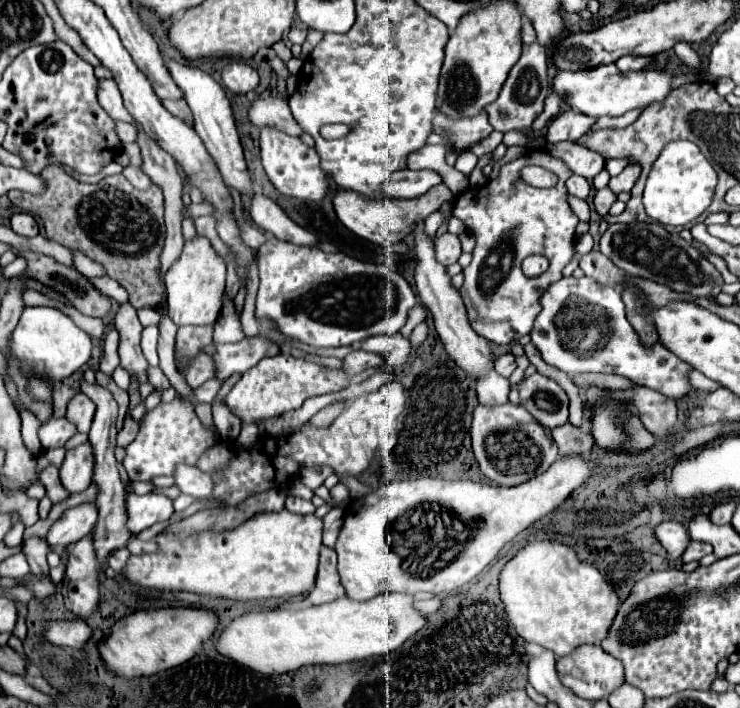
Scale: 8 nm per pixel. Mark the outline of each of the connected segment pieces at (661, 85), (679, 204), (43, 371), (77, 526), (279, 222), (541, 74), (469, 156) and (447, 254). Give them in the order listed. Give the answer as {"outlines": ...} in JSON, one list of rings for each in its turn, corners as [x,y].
{"outlines":[[[[600,65],[594,69],[584,71],[558,71],[552,83],[552,89],[560,95],[564,95],[566,103],[570,103],[572,109],[592,115],[592,117],[620,117],[634,109],[644,109],[654,101],[664,101],[672,91],[672,83],[678,75],[674,71],[660,71],[660,69],[640,69],[630,73],[620,73],[616,65]]],[[[674,141],[654,161],[644,189],[644,207],[650,219],[660,225],[688,225],[704,213],[712,201],[716,171],[692,141]]],[[[24,307],[22,317],[10,337],[10,349],[14,355],[8,359],[8,373],[18,385],[18,365],[44,377],[50,379],[52,383],[70,377],[74,371],[78,371],[84,363],[88,363],[90,353],[92,353],[92,339],[88,333],[84,333],[66,313],[54,307]]],[[[82,503],[64,511],[64,515],[46,533],[46,543],[56,549],[64,549],[82,537],[86,537],[96,523],[96,507],[92,503]]],[[[262,193],[252,195],[248,213],[260,229],[264,229],[266,233],[270,231],[280,241],[288,241],[296,245],[314,245],[318,241],[310,231],[296,225],[270,197]]],[[[538,43],[524,45],[522,57],[518,59],[518,63],[508,73],[508,79],[500,91],[500,97],[486,107],[492,127],[500,133],[508,133],[512,129],[528,131],[532,127],[532,123],[536,121],[536,117],[542,113],[544,99],[548,97],[548,91],[550,91],[550,83],[548,83],[546,49],[540,47]]],[[[467,150],[458,156],[455,168],[465,175],[470,175],[477,163],[478,157],[476,157],[471,151]]],[[[444,233],[440,237],[434,237],[434,251],[436,251],[436,261],[442,265],[452,265],[458,261],[462,249],[460,249],[460,239],[454,233]]]]}

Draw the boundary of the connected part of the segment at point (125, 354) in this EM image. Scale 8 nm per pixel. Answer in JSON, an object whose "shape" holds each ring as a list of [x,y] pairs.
{"shape":[[[126,303],[120,305],[116,313],[116,329],[120,333],[120,345],[118,345],[118,355],[120,355],[120,367],[126,369],[132,377],[138,379],[138,383],[148,383],[148,361],[140,349],[140,333],[142,325],[136,317],[136,309]]]}

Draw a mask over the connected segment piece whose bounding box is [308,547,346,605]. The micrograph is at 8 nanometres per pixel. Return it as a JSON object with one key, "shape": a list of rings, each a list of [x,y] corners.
{"shape":[[[322,547],[320,551],[320,567],[314,589],[308,593],[308,601],[312,605],[322,605],[326,601],[334,601],[338,597],[344,597],[344,585],[340,581],[340,575],[336,571],[336,551]]]}

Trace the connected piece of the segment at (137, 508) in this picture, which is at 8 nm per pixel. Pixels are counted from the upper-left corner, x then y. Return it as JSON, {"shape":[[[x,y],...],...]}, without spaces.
{"shape":[[[130,493],[126,497],[126,513],[128,513],[128,521],[126,527],[132,535],[138,535],[140,531],[152,527],[158,521],[166,521],[174,509],[172,509],[172,499],[168,497],[160,497],[154,493],[148,495],[134,495]]]}

